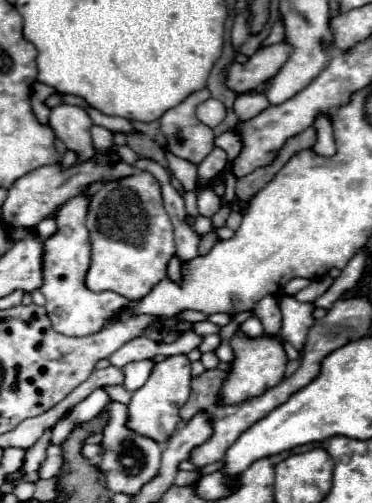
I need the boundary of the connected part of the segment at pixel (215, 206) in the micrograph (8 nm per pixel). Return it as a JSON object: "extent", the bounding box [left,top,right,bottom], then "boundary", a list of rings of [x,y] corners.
{"extent":[197,187,221,219],"boundary":[[[203,187],[203,191],[199,191],[197,195],[197,205],[199,205],[199,213],[211,219],[221,209],[221,197],[215,193],[213,187]]]}

